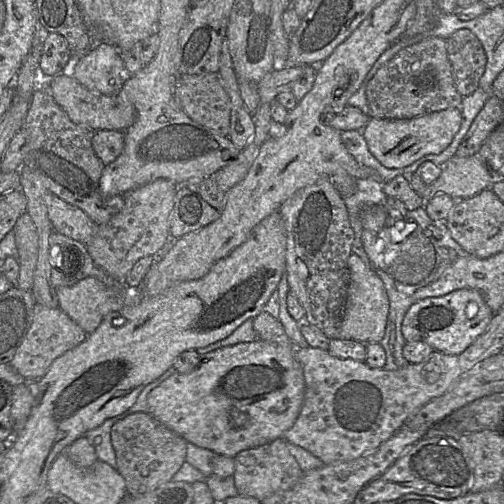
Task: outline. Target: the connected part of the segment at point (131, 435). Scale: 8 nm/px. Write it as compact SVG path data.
M136 412L111 428L116 469L125 480L127 496L139 497L170 481L185 463L188 442L148 412Z

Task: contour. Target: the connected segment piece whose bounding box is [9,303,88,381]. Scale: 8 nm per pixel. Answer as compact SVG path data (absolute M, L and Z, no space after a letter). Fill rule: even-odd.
M36 303L32 324L9 364L26 381L38 381L56 358L82 343L87 336L88 334L59 307L48 308Z

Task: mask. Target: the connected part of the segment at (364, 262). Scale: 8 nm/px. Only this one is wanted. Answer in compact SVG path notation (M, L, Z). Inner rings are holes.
M344 198L347 204L349 219L355 233L352 253L348 258L350 283L348 286L342 320L340 323L339 338L355 340L364 344L379 343L385 334L389 313L389 298L384 283L372 267L362 243L362 224L359 218L357 200Z

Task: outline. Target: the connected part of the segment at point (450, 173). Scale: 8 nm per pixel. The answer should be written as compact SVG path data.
M478 154L468 157L454 155L441 169L440 176L422 195L424 202L438 194L450 195L455 200L468 199L491 188L497 179Z

